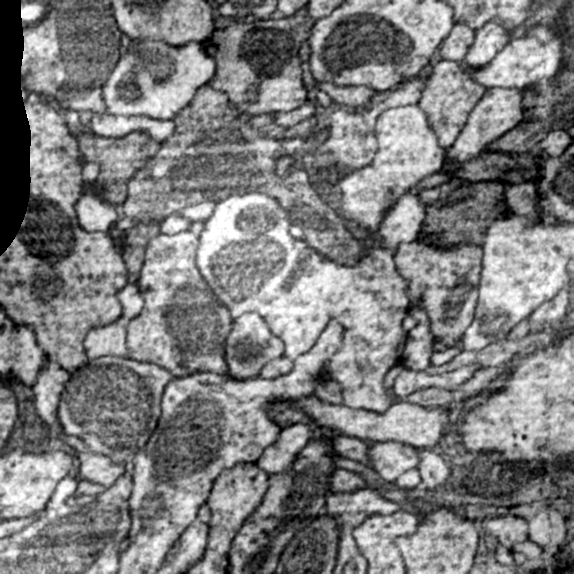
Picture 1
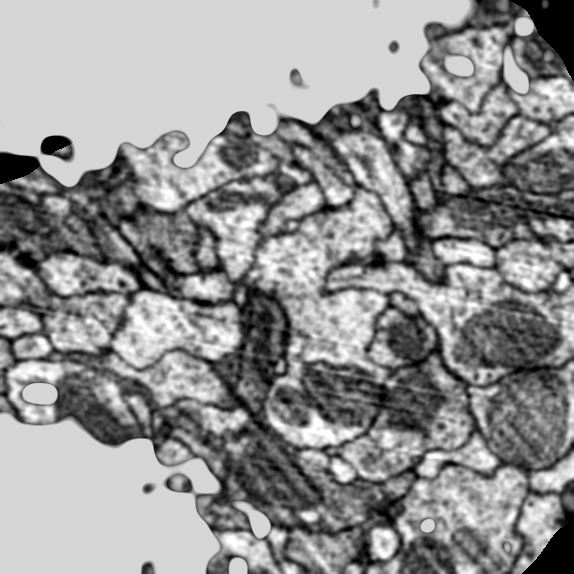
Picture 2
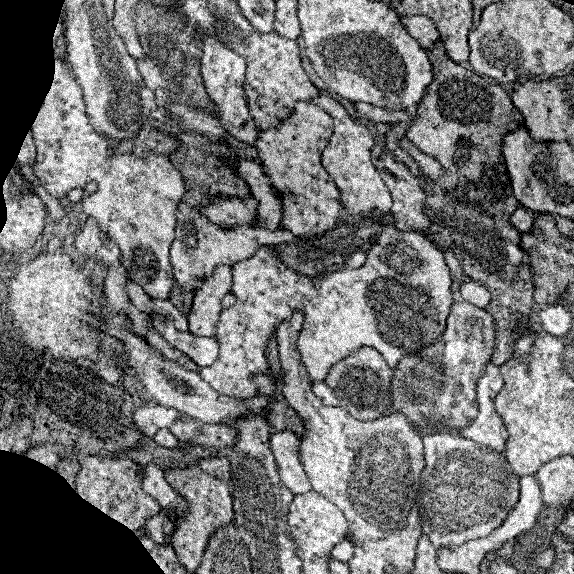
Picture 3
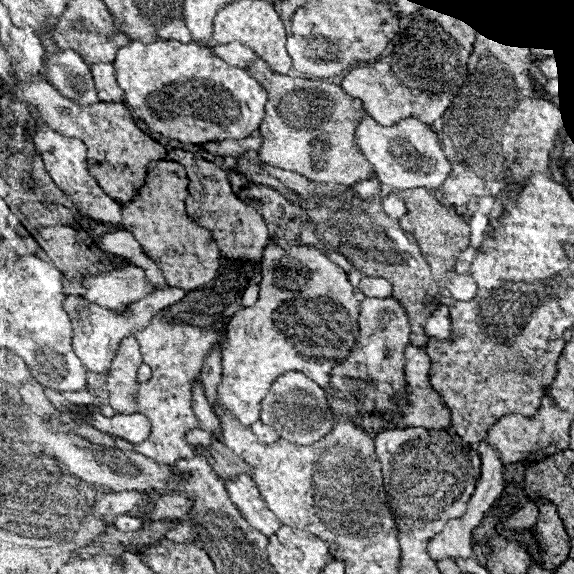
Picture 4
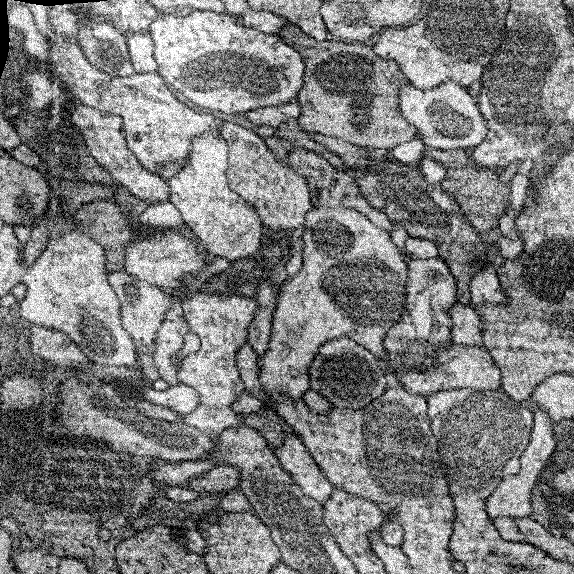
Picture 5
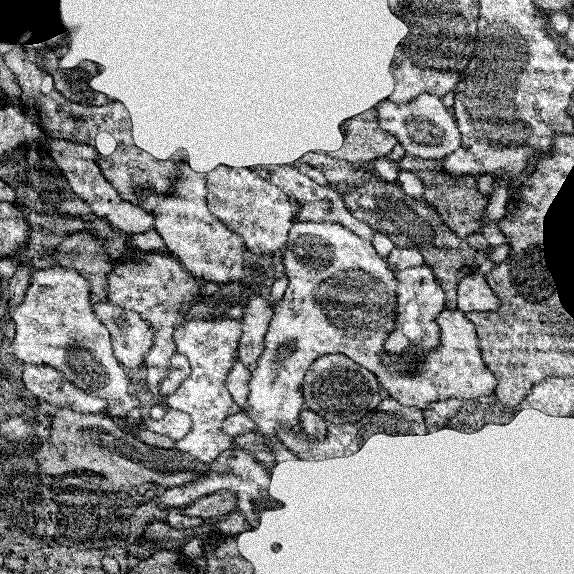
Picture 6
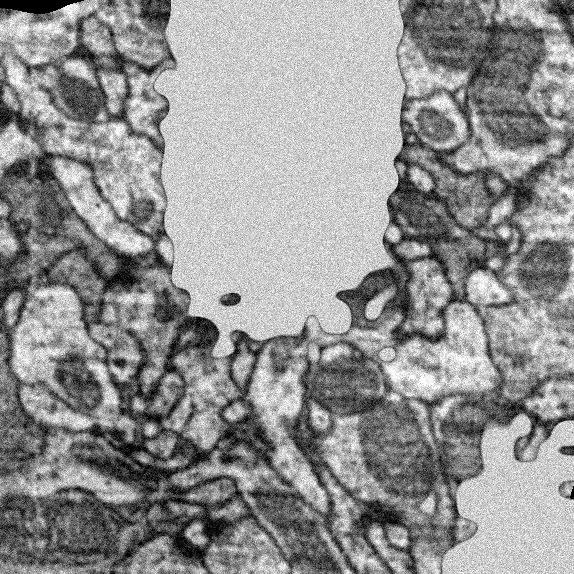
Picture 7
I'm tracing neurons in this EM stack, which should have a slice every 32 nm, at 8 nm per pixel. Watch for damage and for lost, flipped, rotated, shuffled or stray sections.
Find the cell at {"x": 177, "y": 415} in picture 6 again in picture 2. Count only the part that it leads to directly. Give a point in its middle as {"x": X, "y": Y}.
{"x": 338, "y": 193}

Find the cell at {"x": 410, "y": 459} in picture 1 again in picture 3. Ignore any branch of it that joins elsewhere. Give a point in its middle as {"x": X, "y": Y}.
{"x": 187, "y": 430}

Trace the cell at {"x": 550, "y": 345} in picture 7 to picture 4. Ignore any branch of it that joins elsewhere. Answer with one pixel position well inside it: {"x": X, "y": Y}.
{"x": 539, "y": 269}

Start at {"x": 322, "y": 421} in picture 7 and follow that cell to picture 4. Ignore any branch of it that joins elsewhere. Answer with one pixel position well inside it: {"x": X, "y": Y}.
{"x": 267, "y": 434}

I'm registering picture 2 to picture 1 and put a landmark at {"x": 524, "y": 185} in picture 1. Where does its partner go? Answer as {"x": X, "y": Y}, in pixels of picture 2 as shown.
{"x": 111, "y": 210}

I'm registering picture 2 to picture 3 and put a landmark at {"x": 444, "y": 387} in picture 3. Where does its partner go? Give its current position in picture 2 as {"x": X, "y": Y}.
{"x": 424, "y": 419}

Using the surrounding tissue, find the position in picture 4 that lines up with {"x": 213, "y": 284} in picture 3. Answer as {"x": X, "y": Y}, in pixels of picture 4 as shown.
{"x": 124, "y": 363}

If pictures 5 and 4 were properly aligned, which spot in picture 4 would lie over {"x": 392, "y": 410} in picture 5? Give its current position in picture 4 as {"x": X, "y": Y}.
{"x": 341, "y": 447}

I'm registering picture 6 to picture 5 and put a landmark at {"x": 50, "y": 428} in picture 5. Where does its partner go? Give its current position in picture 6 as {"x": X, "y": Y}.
{"x": 47, "y": 463}

